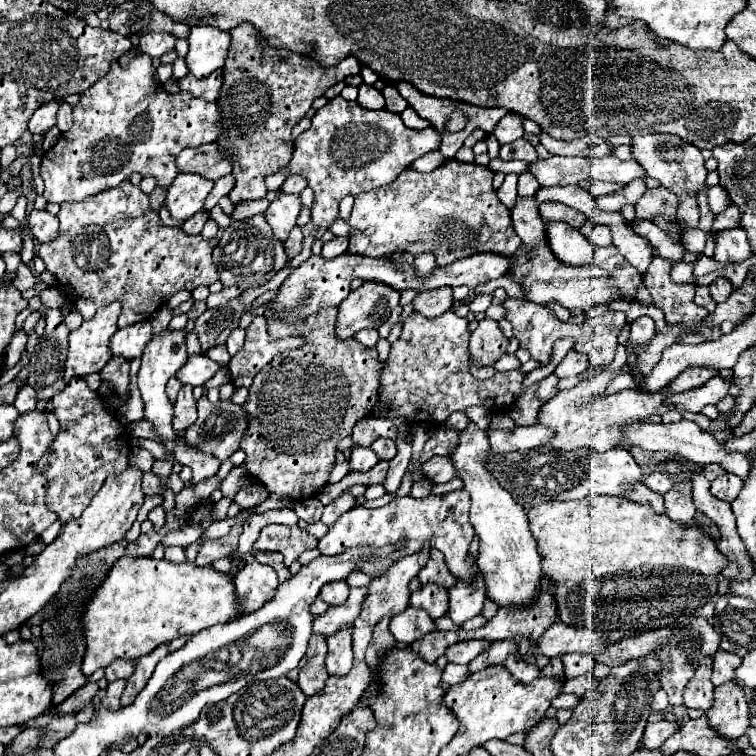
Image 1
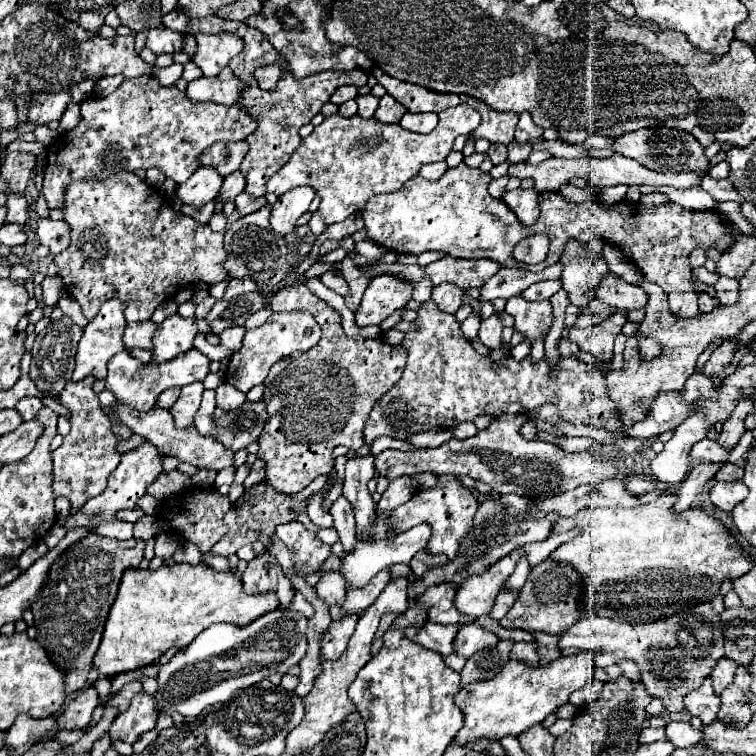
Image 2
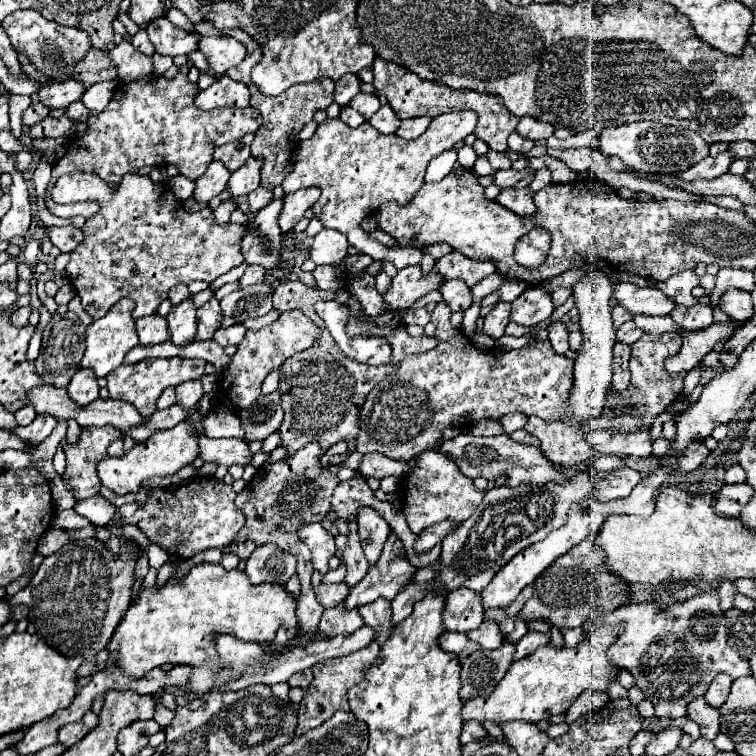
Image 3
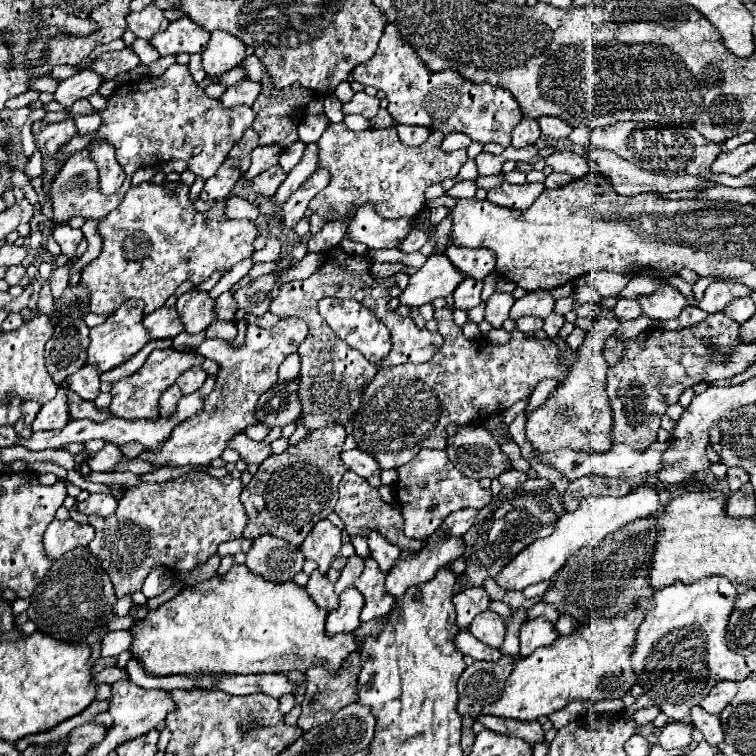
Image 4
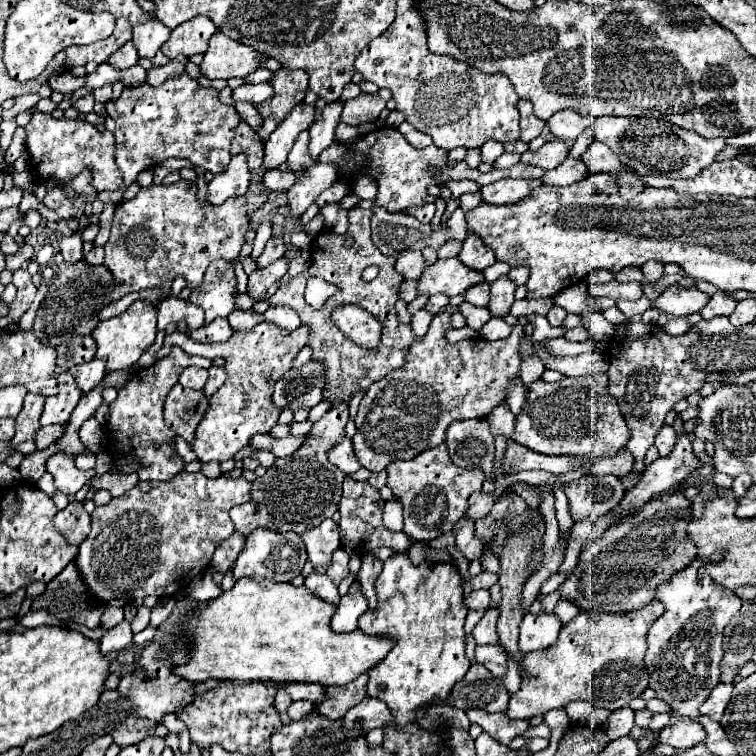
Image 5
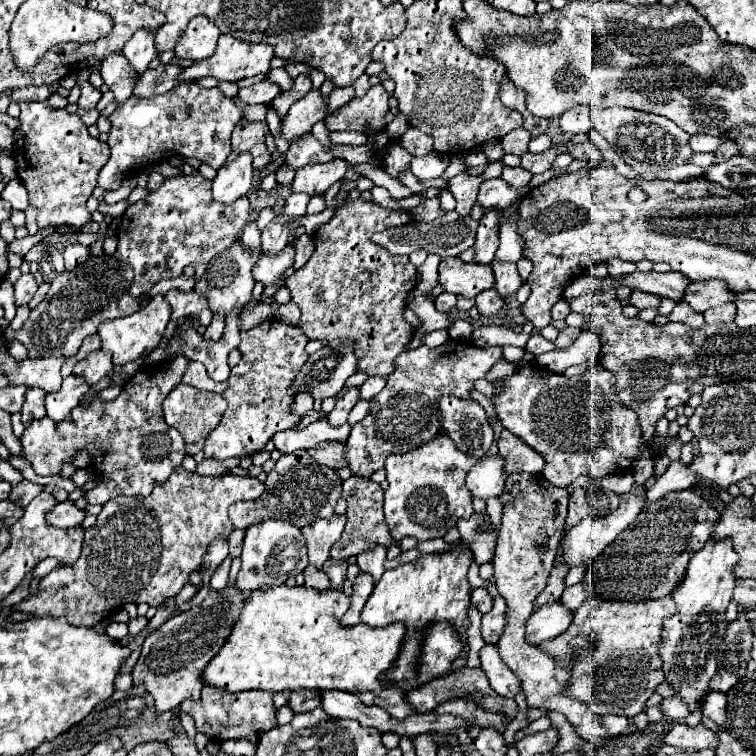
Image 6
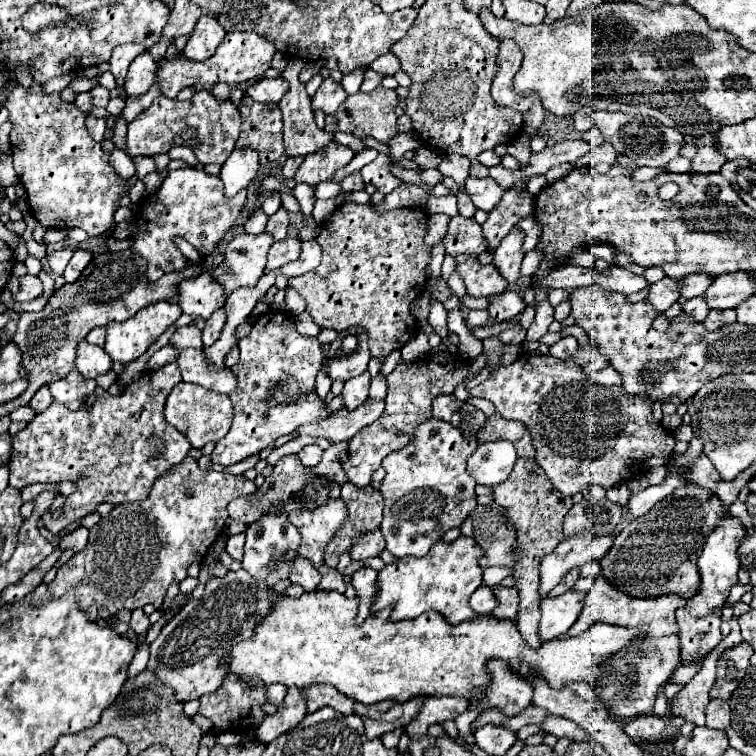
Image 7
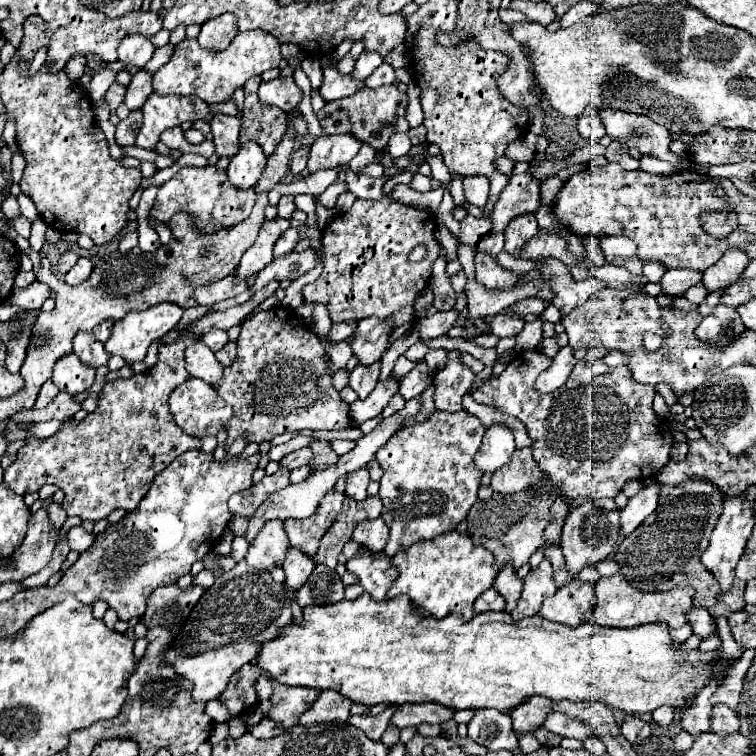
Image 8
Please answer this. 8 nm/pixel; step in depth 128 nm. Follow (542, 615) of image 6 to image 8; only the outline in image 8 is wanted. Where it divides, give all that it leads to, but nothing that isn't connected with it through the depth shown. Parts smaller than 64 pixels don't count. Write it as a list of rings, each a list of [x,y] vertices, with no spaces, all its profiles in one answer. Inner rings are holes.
[[[574,580],[572,584],[560,588],[554,596],[544,600],[540,608],[540,616],[558,622],[564,626],[578,626],[586,612],[590,612],[594,606],[594,588],[586,582]]]

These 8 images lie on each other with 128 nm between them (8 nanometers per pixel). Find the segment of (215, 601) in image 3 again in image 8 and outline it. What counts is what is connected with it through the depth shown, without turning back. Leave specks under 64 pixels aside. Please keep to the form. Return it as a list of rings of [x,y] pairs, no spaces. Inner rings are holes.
[[[366,592],[356,598],[356,600],[340,600],[336,604],[324,604],[320,608],[312,606],[312,608],[302,608],[302,622],[292,622],[284,628],[280,628],[278,636],[272,638],[270,642],[260,644],[260,652],[256,654],[256,666],[260,666],[272,680],[276,680],[278,684],[286,684],[286,686],[306,686],[306,688],[332,688],[340,694],[344,694],[346,698],[350,698],[356,704],[364,704],[364,706],[374,706],[374,704],[420,704],[420,702],[438,702],[442,706],[454,708],[454,710],[464,710],[464,708],[496,708],[500,712],[506,712],[514,706],[518,706],[520,702],[524,702],[528,696],[532,694],[540,694],[546,696],[550,700],[600,700],[612,708],[620,708],[628,714],[636,714],[636,712],[652,712],[662,704],[670,704],[676,708],[688,708],[694,704],[696,694],[700,692],[700,688],[708,682],[708,678],[712,676],[712,666],[716,664],[716,660],[722,658],[722,652],[698,652],[692,650],[688,654],[680,652],[680,648],[672,648],[672,638],[668,634],[666,624],[642,624],[636,628],[610,628],[610,626],[596,626],[592,622],[584,622],[576,628],[566,628],[564,624],[556,624],[556,622],[548,622],[540,616],[532,616],[532,618],[524,618],[524,620],[512,620],[512,616],[508,612],[484,612],[484,614],[476,614],[470,622],[464,622],[460,616],[446,616],[446,618],[434,618],[434,616],[422,616],[416,610],[412,610],[414,606],[408,602],[406,596],[398,596],[392,600],[384,600],[384,602],[374,602]]]

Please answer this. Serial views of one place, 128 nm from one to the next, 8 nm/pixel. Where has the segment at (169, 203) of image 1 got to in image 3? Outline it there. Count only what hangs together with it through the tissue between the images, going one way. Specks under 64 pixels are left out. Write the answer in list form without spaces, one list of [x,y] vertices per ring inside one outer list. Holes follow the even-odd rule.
[[[212,162],[208,166],[208,170],[204,172],[204,176],[200,176],[196,180],[196,188],[194,188],[194,200],[196,202],[210,202],[214,196],[218,196],[230,178],[230,170],[224,168],[224,164],[220,162]]]

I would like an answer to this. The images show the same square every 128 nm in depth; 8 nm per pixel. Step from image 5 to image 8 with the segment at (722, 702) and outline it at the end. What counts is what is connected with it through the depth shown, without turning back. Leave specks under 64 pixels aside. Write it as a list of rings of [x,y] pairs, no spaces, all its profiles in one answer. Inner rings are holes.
[[[714,704],[712,706],[712,716],[710,716],[710,726],[712,726],[712,732],[720,734],[720,736],[726,736],[726,734],[732,734],[732,732],[738,732],[740,728],[740,722],[736,718],[736,712],[724,704]]]

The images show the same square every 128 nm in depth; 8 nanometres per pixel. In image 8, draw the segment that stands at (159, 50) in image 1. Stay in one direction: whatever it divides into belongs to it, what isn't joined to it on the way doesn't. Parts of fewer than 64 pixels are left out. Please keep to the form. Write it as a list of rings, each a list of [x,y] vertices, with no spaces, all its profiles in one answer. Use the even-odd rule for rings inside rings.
[[[222,14],[218,18],[210,18],[202,24],[202,30],[198,34],[198,44],[206,50],[224,50],[232,42],[232,36],[236,36],[236,18],[230,14]]]

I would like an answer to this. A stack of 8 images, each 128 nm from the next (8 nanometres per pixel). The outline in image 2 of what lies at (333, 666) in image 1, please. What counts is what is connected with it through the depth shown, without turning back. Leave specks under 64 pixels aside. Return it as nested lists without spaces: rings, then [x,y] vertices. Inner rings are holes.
[[[348,614],[340,620],[334,620],[326,634],[322,636],[322,654],[324,660],[338,660],[346,652],[346,644],[356,628],[356,614]]]

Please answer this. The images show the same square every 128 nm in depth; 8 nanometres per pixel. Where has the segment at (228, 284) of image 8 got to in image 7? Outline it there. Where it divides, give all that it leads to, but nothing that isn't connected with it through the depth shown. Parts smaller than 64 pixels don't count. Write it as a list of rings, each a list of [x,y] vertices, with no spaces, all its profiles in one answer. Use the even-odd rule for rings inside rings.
[[[218,254],[204,274],[200,274],[194,280],[184,280],[178,284],[176,304],[182,308],[184,314],[202,316],[204,320],[208,320],[214,310],[224,306],[226,294],[220,288],[220,284],[216,284],[211,277],[212,268],[219,266],[222,262],[224,262],[224,255]]]

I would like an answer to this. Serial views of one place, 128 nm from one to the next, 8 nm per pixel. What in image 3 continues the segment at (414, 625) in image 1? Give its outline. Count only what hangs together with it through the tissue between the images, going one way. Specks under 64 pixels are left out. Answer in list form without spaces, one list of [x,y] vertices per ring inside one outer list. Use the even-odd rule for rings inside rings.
[[[442,632],[438,638],[438,644],[444,652],[452,652],[452,654],[472,654],[474,650],[478,650],[478,644],[474,644],[472,640],[468,640],[466,634],[462,632]]]

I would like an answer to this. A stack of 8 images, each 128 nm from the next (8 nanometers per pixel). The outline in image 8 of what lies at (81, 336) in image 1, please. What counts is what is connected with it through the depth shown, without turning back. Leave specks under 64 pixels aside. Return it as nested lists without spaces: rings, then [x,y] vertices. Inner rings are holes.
[[[156,304],[156,306],[152,306],[150,310],[144,310],[144,312],[128,312],[124,316],[124,320],[120,320],[112,326],[112,334],[110,334],[108,342],[104,344],[104,348],[106,348],[108,354],[122,356],[126,360],[126,364],[140,362],[140,360],[144,360],[148,346],[156,338],[162,338],[164,334],[168,334],[180,322],[182,312],[184,310],[176,304]]]

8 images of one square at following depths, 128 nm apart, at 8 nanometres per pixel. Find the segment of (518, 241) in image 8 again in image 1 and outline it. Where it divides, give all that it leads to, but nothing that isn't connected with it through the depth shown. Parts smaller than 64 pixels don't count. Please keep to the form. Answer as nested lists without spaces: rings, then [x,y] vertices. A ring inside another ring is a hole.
[[[484,318],[470,336],[468,356],[476,366],[494,366],[494,362],[506,352],[508,338],[498,328],[496,320]]]

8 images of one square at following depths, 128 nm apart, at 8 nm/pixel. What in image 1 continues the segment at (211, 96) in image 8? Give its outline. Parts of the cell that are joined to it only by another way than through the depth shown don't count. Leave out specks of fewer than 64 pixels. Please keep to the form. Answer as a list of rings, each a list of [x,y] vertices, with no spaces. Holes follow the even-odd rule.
[[[198,24],[190,28],[188,42],[190,50],[184,60],[192,76],[204,78],[224,66],[226,52],[230,46],[230,32],[208,24]]]

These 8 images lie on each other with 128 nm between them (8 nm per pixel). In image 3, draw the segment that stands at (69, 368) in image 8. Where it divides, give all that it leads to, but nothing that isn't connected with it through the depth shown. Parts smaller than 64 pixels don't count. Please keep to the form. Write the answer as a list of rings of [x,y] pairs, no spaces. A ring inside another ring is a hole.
[[[40,414],[40,416],[34,418],[32,424],[18,426],[16,430],[12,430],[12,434],[20,436],[20,440],[26,442],[26,444],[40,444],[46,436],[50,436],[54,426],[56,426],[56,418],[54,416]]]

